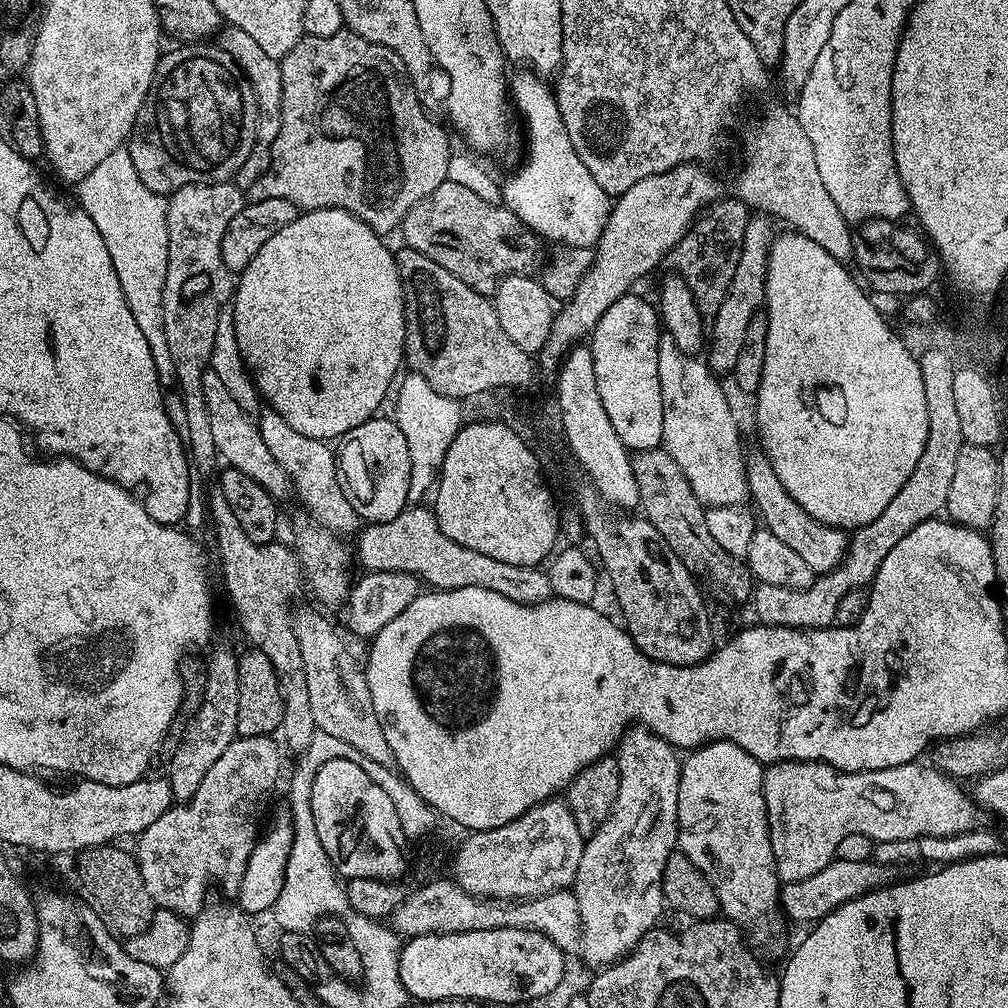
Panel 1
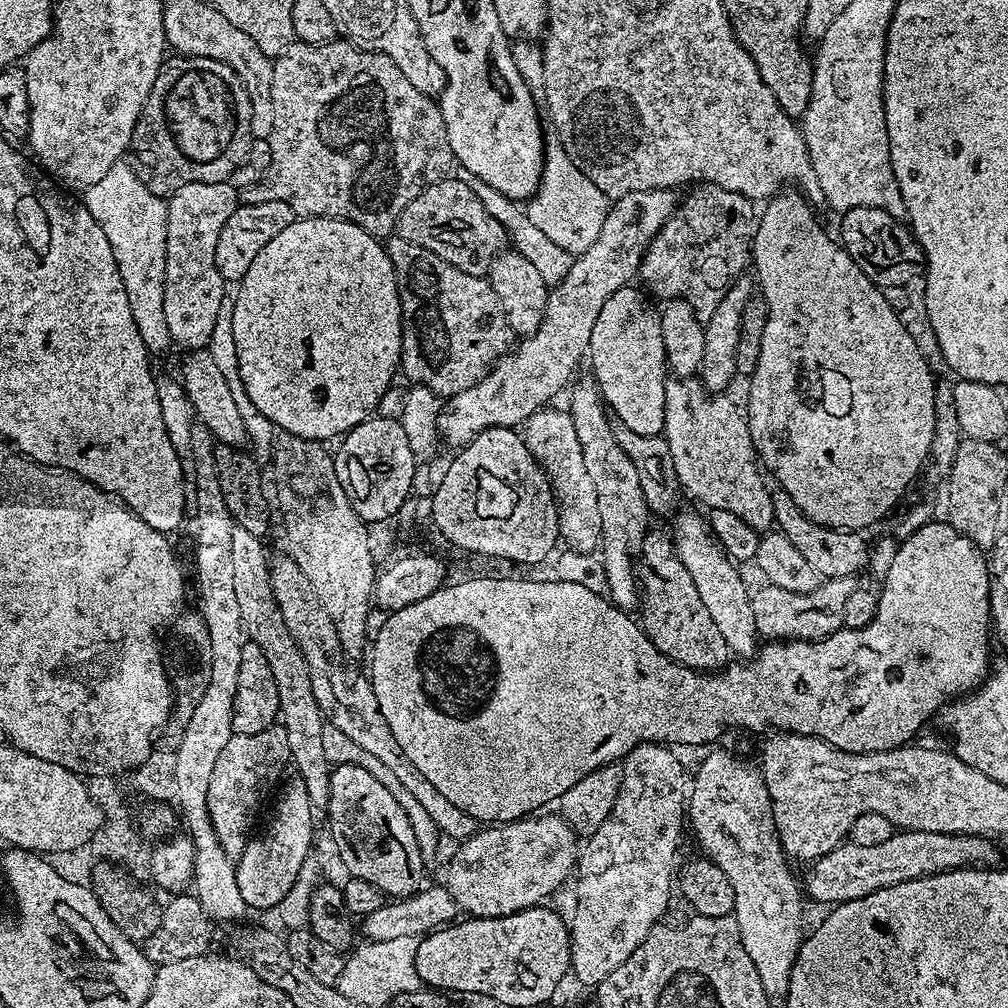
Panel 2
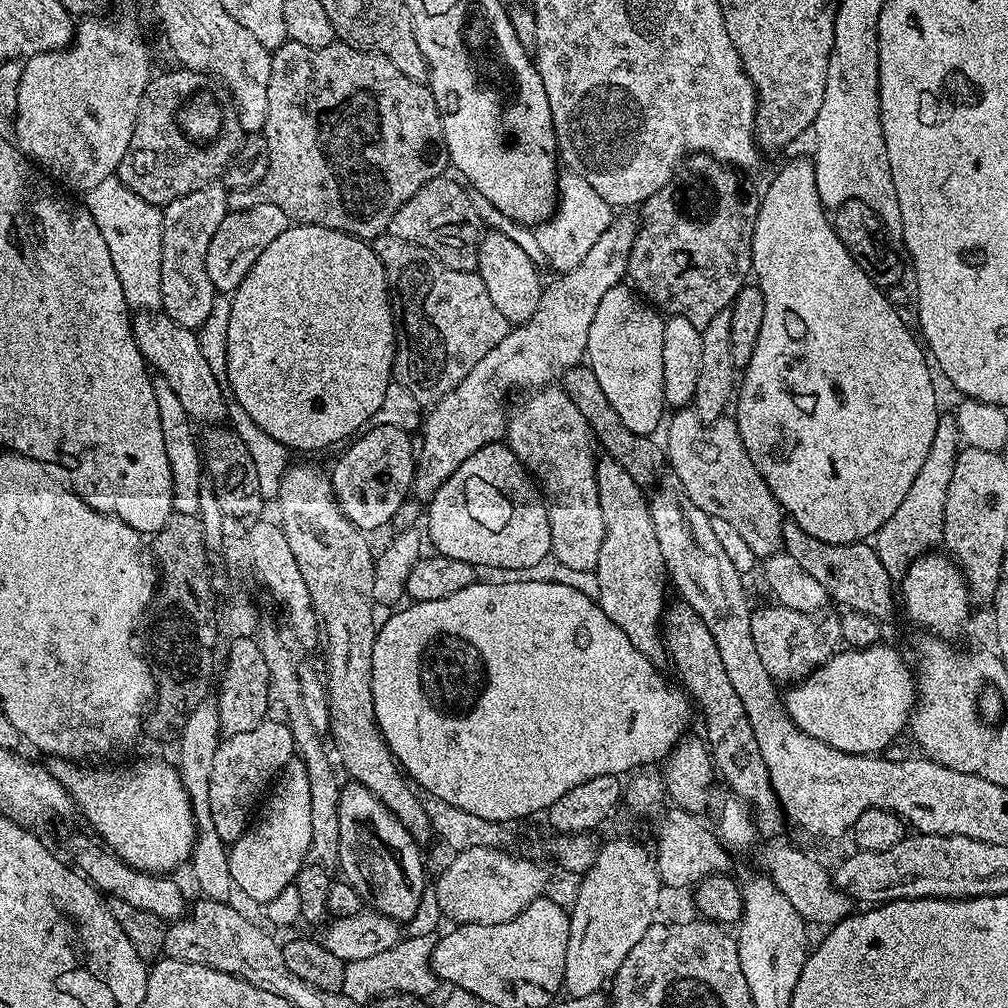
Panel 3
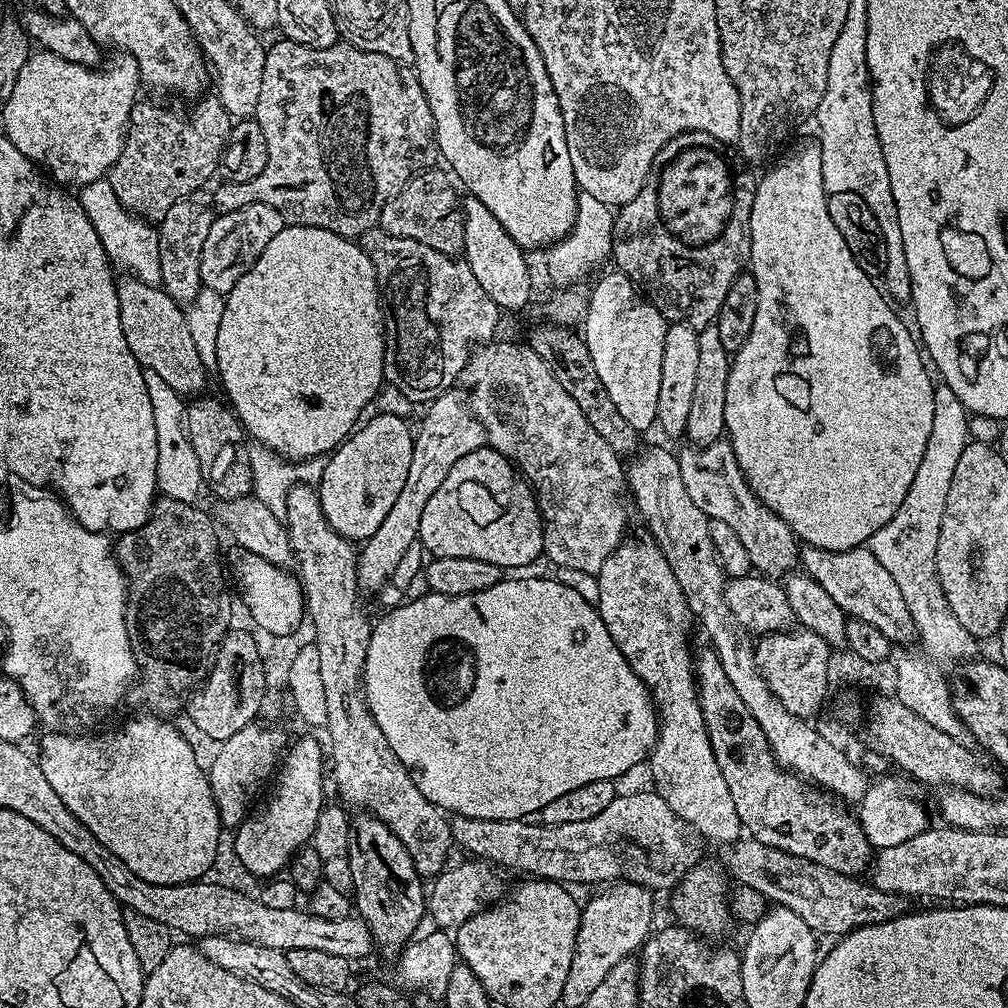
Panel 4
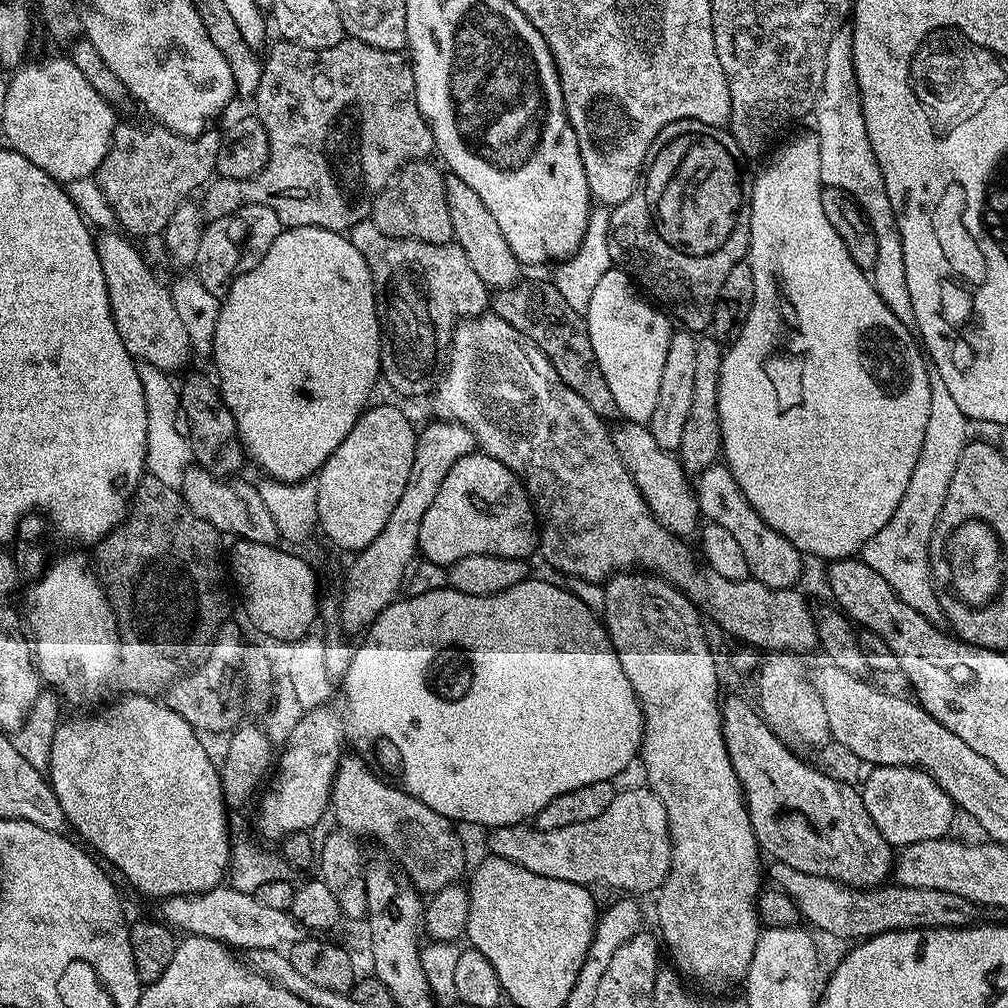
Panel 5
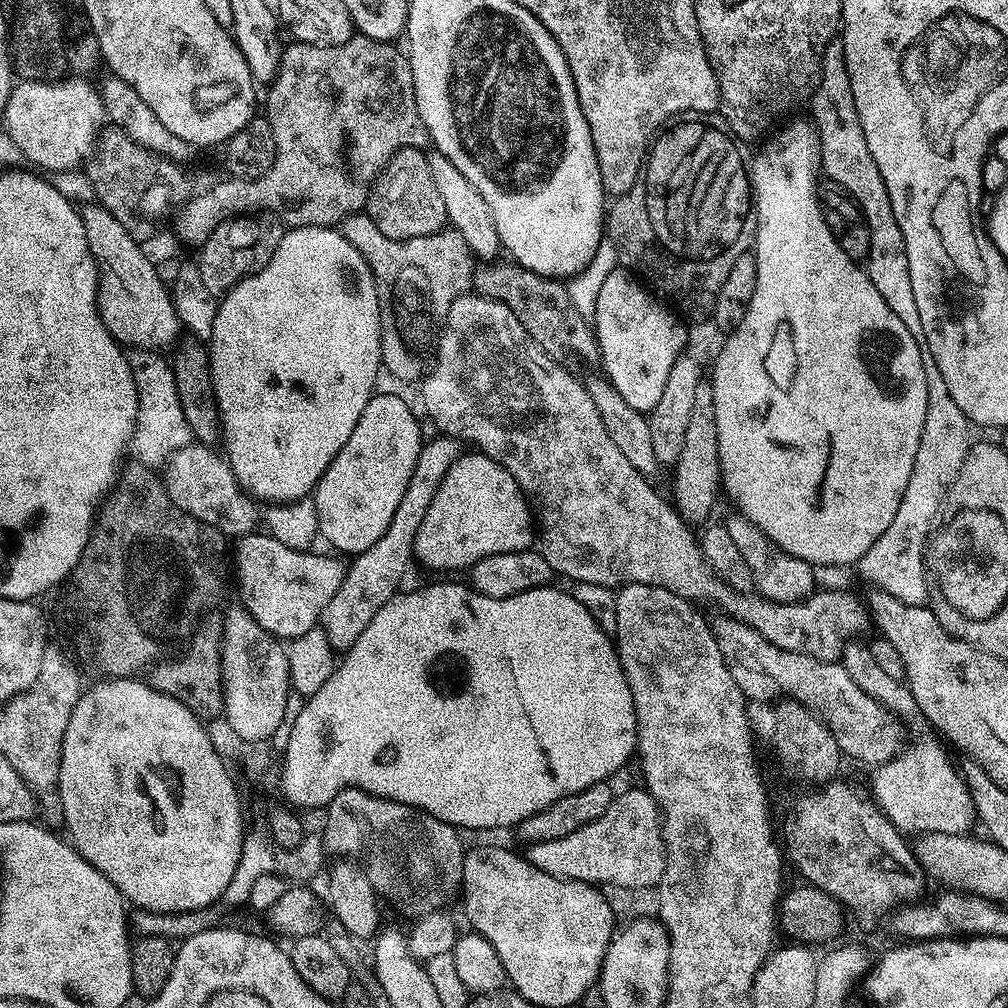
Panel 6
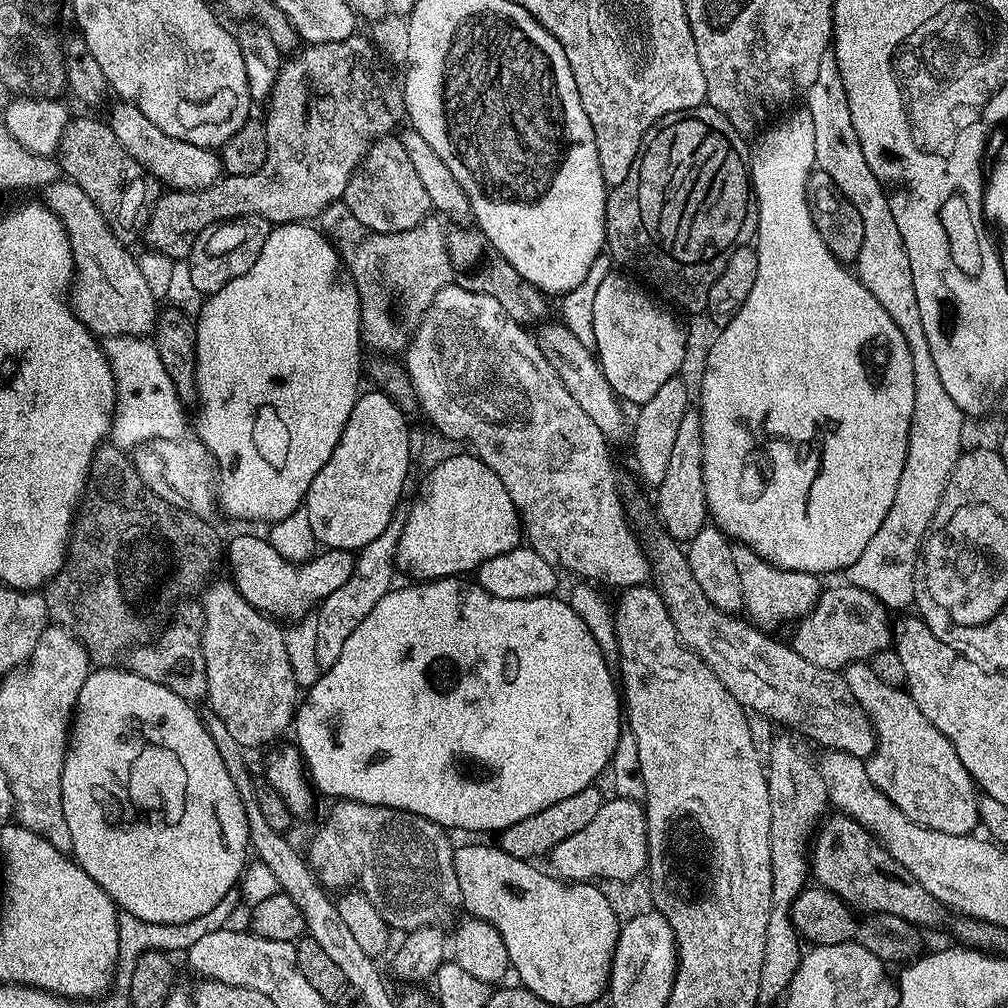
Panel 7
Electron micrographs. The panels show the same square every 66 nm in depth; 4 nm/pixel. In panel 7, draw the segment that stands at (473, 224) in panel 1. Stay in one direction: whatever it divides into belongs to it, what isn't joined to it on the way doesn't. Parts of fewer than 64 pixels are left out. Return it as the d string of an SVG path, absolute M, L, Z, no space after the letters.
M395 135L379 137L369 148L346 186L342 203L354 218L358 218L358 222L362 222L362 226L375 232L401 232L416 228L424 223L432 208L418 173L414 171L414 162L410 162L402 142Z

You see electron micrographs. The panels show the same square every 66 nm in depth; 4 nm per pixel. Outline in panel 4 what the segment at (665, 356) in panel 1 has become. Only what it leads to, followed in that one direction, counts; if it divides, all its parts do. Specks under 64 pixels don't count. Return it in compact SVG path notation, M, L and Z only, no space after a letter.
M721 438L712 444L687 447L679 449L678 455L682 481L686 482L686 490L690 493L694 506L698 506L698 510L702 510L702 514L706 514L709 520L721 520L726 522L726 526L732 527L734 534L738 534L738 539L742 541L742 547L746 550L746 554L750 554L752 567L759 575L769 578L787 577L795 569L792 567L797 567L800 564L801 545L790 530L790 526L786 526L786 522L782 522L782 518L778 518L778 514L774 514L774 510L767 508L756 497L754 490L750 490L750 486L738 466L738 458L734 458L732 443L727 438Z

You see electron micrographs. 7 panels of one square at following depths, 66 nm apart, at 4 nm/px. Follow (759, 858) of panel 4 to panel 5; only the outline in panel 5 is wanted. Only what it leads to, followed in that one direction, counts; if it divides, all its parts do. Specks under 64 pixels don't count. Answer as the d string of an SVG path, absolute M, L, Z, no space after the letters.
M777 864L767 865L766 876L773 880L775 887L784 892L795 902L801 917L813 924L813 929L821 928L828 936L837 936L840 940L848 942L863 942L870 936L910 930L911 928L966 928L977 923L978 906L958 894L950 894L942 890L926 890L925 888L902 888L899 886L881 886L879 888L851 888L840 882L814 874L802 874L802 870L794 870L794 866Z

